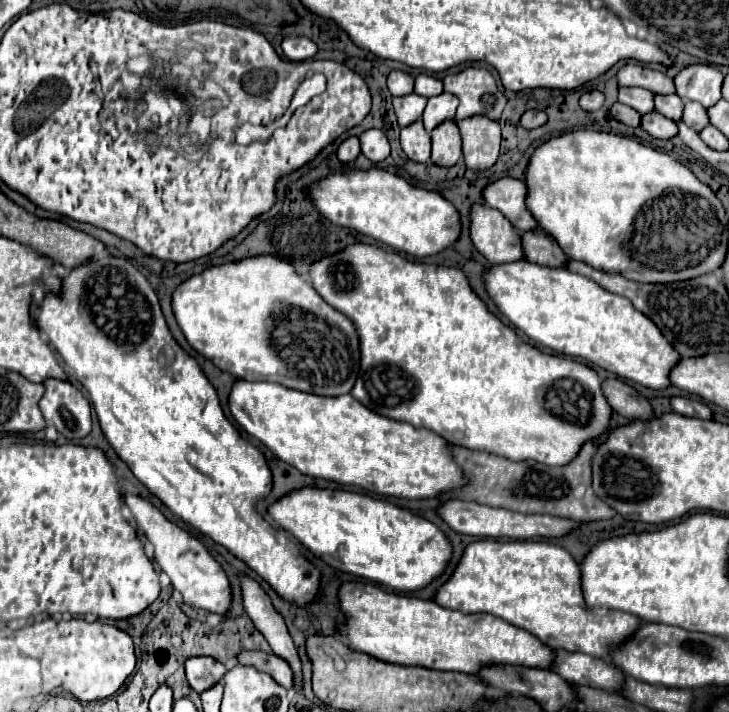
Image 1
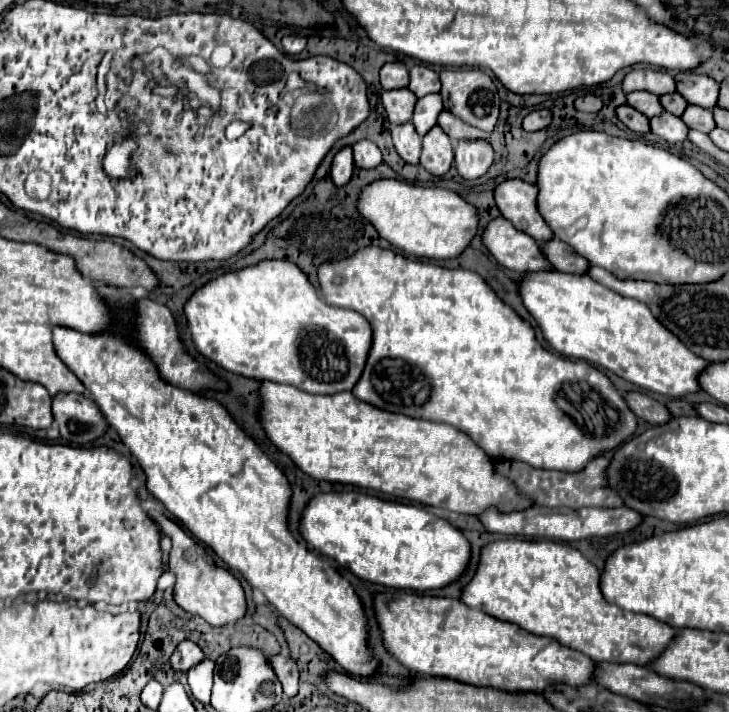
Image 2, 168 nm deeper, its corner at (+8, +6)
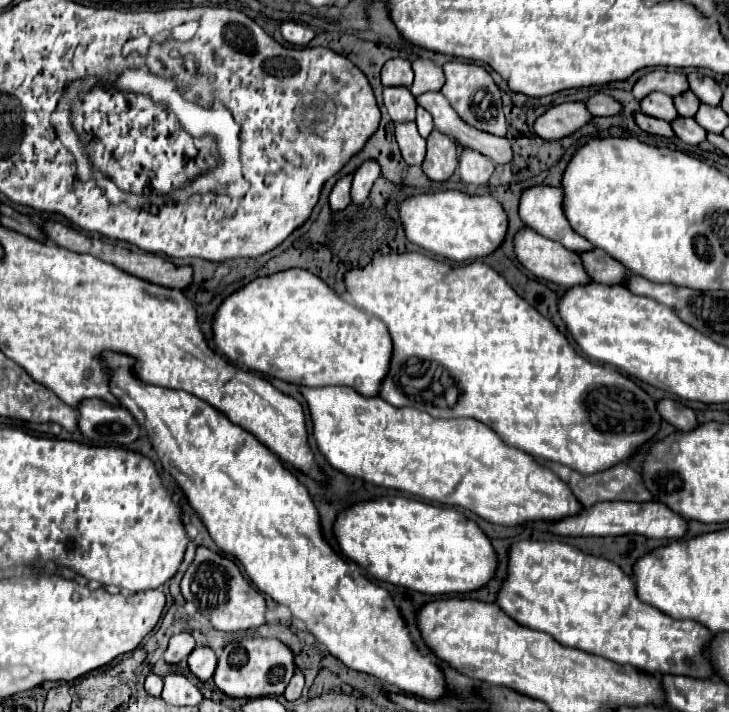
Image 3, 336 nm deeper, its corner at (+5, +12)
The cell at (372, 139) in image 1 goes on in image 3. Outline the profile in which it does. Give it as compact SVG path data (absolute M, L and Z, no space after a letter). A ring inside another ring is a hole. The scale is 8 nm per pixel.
M366 160L354 174L354 182L352 182L352 200L356 204L362 204L368 198L368 192L372 188L372 184L376 182L376 178L380 176L380 164L376 160Z

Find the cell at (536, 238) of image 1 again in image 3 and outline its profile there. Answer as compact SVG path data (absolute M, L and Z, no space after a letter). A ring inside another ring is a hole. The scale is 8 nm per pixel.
M594 248L590 252L580 252L580 260L584 264L586 274L592 276L590 280L594 282L622 284L628 276L628 270L620 262L610 258L606 252L602 252L600 248Z

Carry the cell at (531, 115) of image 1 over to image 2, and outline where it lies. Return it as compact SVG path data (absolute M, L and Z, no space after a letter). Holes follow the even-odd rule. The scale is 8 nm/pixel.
M547 108L535 110L535 112L531 112L531 114L523 120L523 128L525 128L527 132L537 132L537 130L547 128L547 126L551 124L551 120L553 120L553 114L551 114Z

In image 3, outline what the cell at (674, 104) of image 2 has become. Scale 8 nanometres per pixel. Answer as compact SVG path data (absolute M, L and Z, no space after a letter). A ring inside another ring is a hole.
M686 90L684 94L674 98L674 106L680 116L694 116L696 108L700 106L700 100L696 100L696 96L690 90Z

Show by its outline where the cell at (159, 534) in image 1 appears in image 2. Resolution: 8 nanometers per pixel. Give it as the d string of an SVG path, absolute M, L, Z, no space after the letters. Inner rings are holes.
M149 512L149 514L159 524L163 534L171 536L171 540L173 540L173 548L169 552L169 564L177 576L175 602L185 612L189 612L193 616L201 616L211 626L223 626L223 624L241 620L247 612L247 600L245 600L245 592L243 592L243 586L239 584L239 580L229 570L215 566L213 558L207 554L207 550L195 538L191 538L181 526L177 526L177 522L173 522L167 516L161 518L155 512Z

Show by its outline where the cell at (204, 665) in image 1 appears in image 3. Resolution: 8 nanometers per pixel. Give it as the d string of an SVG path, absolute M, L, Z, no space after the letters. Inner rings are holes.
M176 634L176 636L172 636L172 640L168 644L164 660L168 664L178 664L178 662L186 660L194 648L196 648L196 642L194 642L192 634Z

